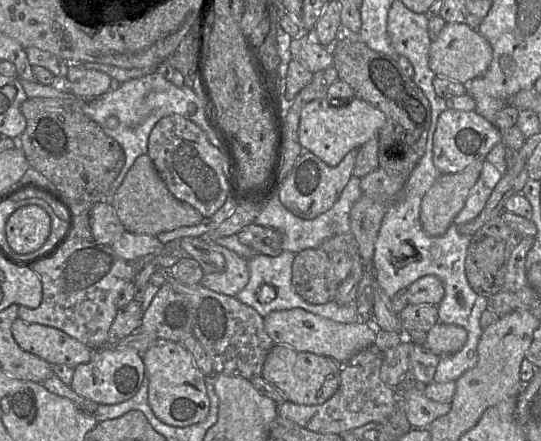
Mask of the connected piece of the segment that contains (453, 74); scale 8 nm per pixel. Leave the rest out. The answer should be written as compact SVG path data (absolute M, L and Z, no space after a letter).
M447 23L432 40L429 50L429 66L442 78L465 84L482 76L492 61L492 47L478 32L463 23Z

